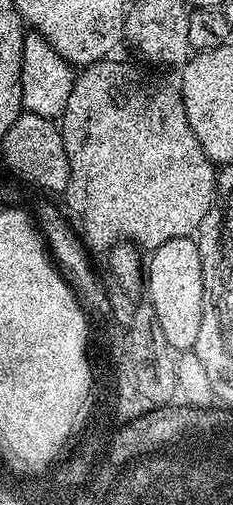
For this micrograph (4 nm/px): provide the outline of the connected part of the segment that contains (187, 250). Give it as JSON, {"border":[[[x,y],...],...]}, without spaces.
{"border":[[[192,236],[188,237],[176,237],[171,239],[167,243],[163,243],[158,249],[152,250],[150,261],[147,261],[147,285],[149,281],[149,297],[147,297],[148,304],[155,307],[155,315],[159,319],[159,327],[163,327],[163,336],[167,338],[170,350],[179,351],[179,349],[185,349],[185,351],[192,350],[195,339],[199,339],[199,323],[201,322],[201,316],[203,315],[203,263],[199,259],[199,247],[196,240]]]}

